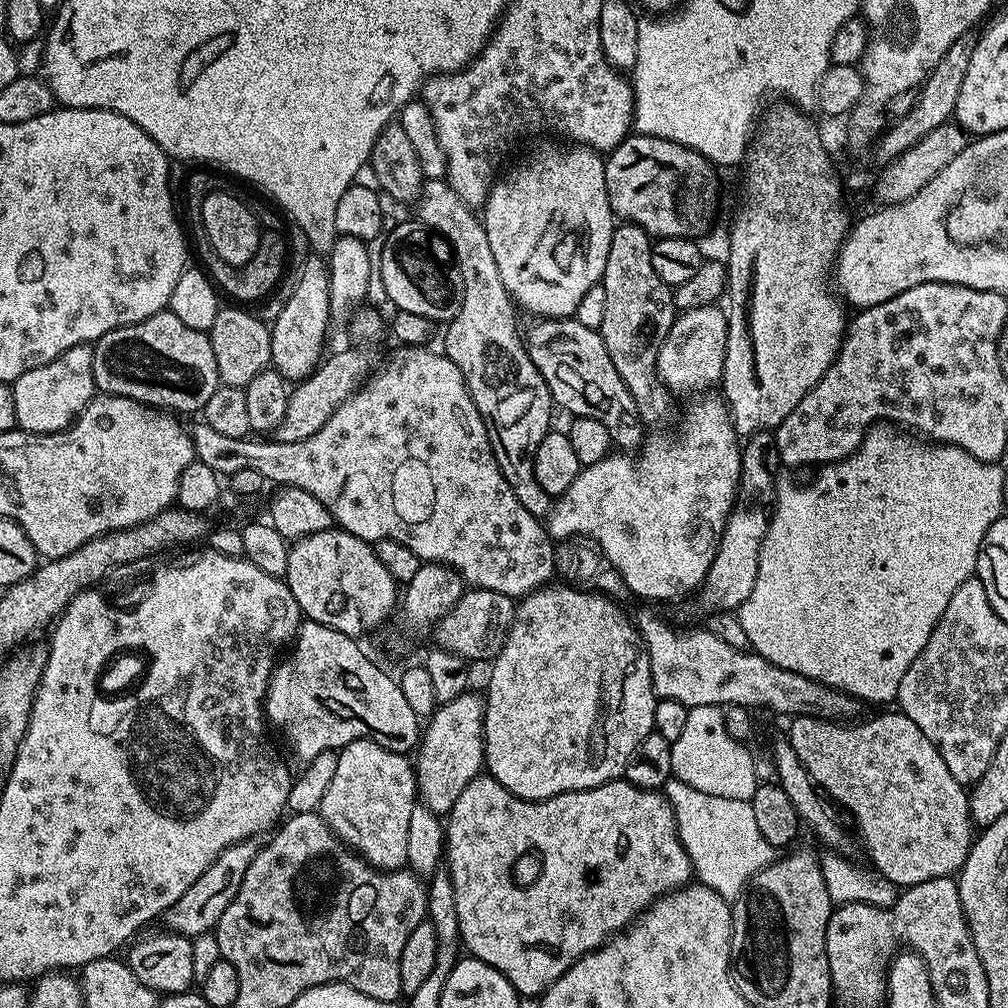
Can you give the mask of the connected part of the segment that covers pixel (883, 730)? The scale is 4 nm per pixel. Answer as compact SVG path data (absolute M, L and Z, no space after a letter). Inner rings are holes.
M892 710L881 711L884 712L881 716L865 724L798 716L789 723L792 725L786 732L786 739L794 746L794 754L802 758L802 766L806 766L814 778L817 789L827 793L843 811L845 808L852 812L864 835L864 848L872 859L871 867L879 875L899 886L930 882L943 876L955 877L966 862L974 839L968 792L965 785L950 774L950 766L942 762L942 754L938 754L934 742L930 742L930 738L926 738L926 734L922 734L903 712L888 711Z

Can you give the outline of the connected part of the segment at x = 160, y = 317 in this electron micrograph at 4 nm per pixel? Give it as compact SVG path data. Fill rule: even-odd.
M167 310L137 324L110 330L110 334L95 341L92 353L94 382L106 396L130 398L176 414L199 413L210 402L210 394L221 387L208 334L185 326Z

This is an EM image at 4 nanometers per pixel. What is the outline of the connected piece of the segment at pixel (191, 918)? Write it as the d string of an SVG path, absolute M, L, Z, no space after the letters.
M241 840L239 844L231 844L222 850L222 854L218 854L218 858L214 858L212 865L200 875L198 882L194 882L194 886L190 886L190 890L186 890L186 894L174 902L174 906L162 913L162 920L168 923L165 924L167 931L189 938L212 932L222 914L226 914L226 906L230 906L234 894L238 894L246 878L246 870L250 870L250 862L254 862L258 851L257 845L254 845L252 840Z

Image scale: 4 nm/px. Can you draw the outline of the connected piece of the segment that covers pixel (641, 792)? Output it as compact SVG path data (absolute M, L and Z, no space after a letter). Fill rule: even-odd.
M478 775L466 786L466 790L462 790L462 794L458 794L458 802L454 802L454 806L446 814L443 855L446 857L450 878L454 878L454 899L458 905L461 945L469 957L494 966L494 970L501 972L510 982L510 986L514 986L514 990L524 998L543 996L551 984L558 982L558 978L562 978L562 974L566 974L566 970L574 966L574 962L581 960L587 952L600 948L617 932L623 932L658 897L684 887L694 876L690 858L678 838L671 802L664 797L663 791L639 788L623 778L597 788L563 792L545 800L523 800L506 790L506 786L502 786L493 776Z

